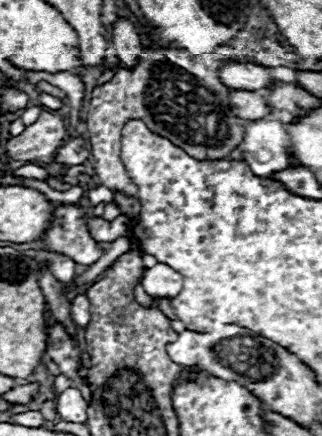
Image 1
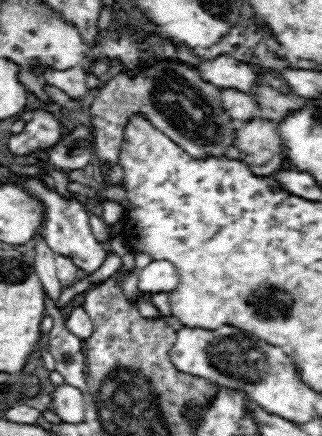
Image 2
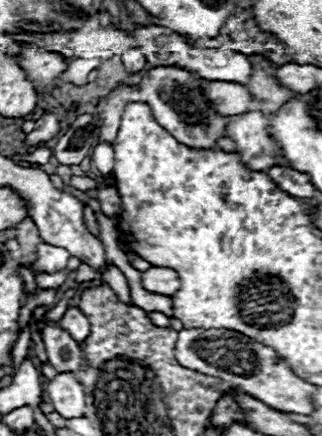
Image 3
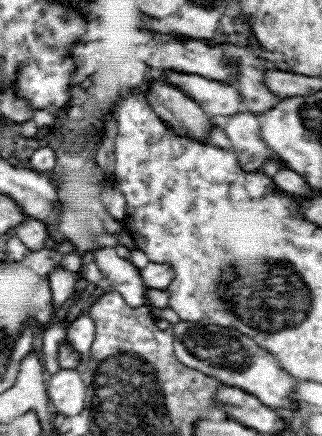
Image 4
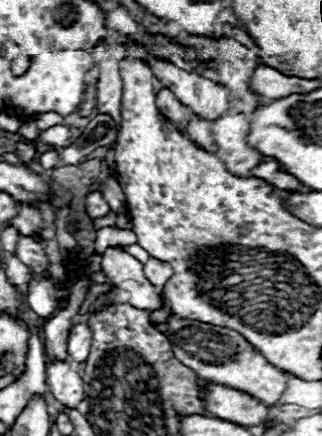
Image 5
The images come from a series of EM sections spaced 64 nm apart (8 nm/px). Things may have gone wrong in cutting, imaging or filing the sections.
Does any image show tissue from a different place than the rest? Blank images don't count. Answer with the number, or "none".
none

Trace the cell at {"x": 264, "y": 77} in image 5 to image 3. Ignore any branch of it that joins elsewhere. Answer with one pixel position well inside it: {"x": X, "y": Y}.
{"x": 302, "y": 79}

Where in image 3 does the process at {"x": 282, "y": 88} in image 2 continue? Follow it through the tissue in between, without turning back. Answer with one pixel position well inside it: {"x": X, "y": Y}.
{"x": 269, "y": 95}

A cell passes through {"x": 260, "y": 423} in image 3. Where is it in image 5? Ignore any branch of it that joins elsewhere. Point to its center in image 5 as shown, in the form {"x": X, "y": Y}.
{"x": 240, "y": 407}

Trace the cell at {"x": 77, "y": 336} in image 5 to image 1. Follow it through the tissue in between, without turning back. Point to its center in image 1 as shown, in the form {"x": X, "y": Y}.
{"x": 80, "y": 308}

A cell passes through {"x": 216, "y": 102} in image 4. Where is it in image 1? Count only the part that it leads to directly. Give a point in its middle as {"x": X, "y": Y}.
{"x": 250, "y": 105}

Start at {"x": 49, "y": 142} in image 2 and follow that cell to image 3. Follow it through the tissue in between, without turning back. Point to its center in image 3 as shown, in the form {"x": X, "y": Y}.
{"x": 46, "y": 129}

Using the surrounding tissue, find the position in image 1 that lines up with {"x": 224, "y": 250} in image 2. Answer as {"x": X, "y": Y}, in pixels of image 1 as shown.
{"x": 220, "y": 254}

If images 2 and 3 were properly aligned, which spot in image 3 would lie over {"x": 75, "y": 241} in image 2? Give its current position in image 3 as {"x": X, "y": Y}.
{"x": 68, "y": 234}

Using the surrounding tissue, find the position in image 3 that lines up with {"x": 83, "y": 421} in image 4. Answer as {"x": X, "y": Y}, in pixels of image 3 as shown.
{"x": 82, "y": 420}

